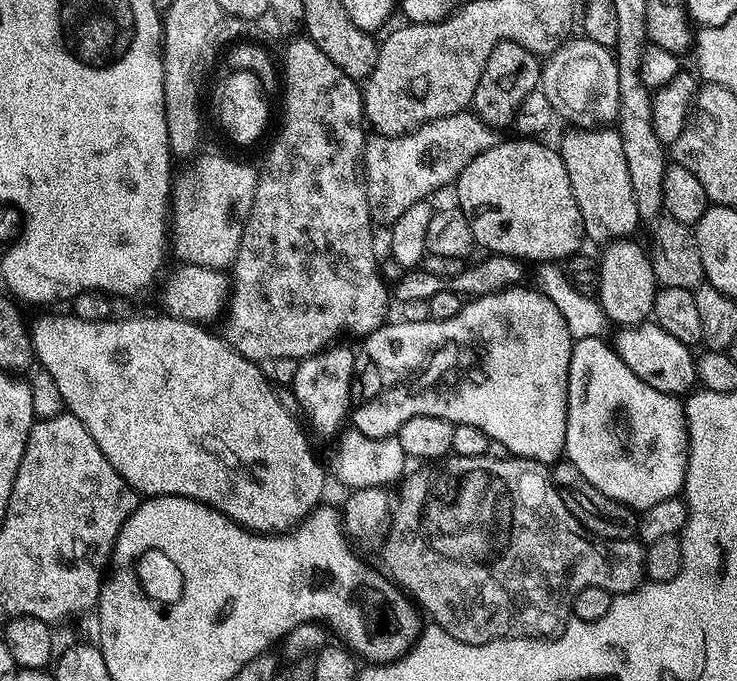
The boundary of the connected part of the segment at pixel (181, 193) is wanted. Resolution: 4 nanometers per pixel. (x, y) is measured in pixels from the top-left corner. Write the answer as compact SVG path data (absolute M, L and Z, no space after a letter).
M202 156L195 161L197 164L192 172L192 185L189 188L175 189L174 207L170 212L170 246L175 255L177 252L181 256L179 259L183 263L228 270L236 263L244 227L254 206L254 194L260 181L260 172L240 160L231 160L228 156Z

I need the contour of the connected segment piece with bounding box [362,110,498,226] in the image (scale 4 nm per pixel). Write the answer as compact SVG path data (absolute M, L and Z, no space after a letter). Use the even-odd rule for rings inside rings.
M465 110L431 120L421 128L415 128L407 136L375 135L364 146L362 176L368 190L368 205L377 225L391 226L399 216L406 214L410 206L420 200L428 200L431 192L451 185L460 172L478 154L490 150L498 143L497 129L491 128L471 110Z

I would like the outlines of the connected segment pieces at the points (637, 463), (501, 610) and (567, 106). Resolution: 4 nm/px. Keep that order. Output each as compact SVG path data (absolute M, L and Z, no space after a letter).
M598 337L582 338L575 341L572 345L570 354L570 374L568 375L568 413L566 414L566 446L564 447L564 456L567 463L572 464L590 486L598 486L606 498L614 498L626 506L635 508L637 513L643 514L650 506L655 506L657 502L666 502L666 498L671 496L680 496L684 491L684 479L688 469L688 430L684 422L684 405L679 399L662 390L654 390L654 386L646 386L626 362L616 352L615 347L607 339Z
M455 454L439 461L435 466L424 466L421 472L409 471L403 477L404 493L394 508L394 519L390 525L386 541L383 543L384 564L388 567L387 575L405 593L408 593L426 613L431 623L438 625L446 634L450 634L458 642L467 644L485 644L495 640L509 640L510 638L530 638L531 640L543 640L551 638L564 631L564 625L572 616L572 603L582 590L590 586L598 586L602 590L613 594L622 592L634 592L641 584L645 583L646 552L645 545L639 539L631 540L603 540L600 536L593 536L587 532L566 510L566 502L558 494L558 490L552 481L552 473L545 465L536 460L521 460L513 458L490 458L479 456L478 458L462 458Z
M587 38L576 39L569 39L543 61L539 87L550 98L557 117L565 116L572 123L569 125L577 129L596 130L619 117L618 66L613 49L598 46L598 42Z

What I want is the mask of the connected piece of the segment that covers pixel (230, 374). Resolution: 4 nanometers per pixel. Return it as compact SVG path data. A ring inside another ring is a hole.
M71 314L65 316L40 316L30 324L32 350L39 367L44 368L58 385L64 399L64 407L74 418L86 426L90 438L98 442L98 450L106 454L106 462L122 474L122 478L141 497L185 496L208 504L223 516L228 516L236 524L241 524L249 532L257 534L285 534L292 532L311 517L315 508L321 507L324 496L324 468L318 457L312 453L312 444L304 433L305 425L299 419L286 414L278 402L276 389L271 379L264 374L261 365L247 360L241 352L236 352L223 335L215 336L207 327L191 324L167 314L160 316L132 316L129 320L103 320L102 322L82 322L82 318Z

